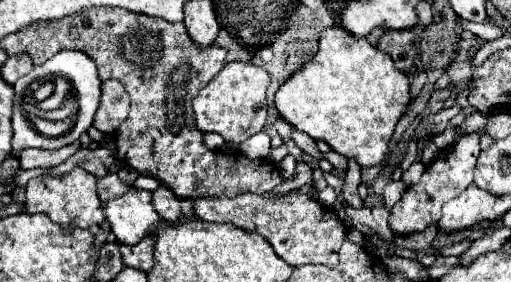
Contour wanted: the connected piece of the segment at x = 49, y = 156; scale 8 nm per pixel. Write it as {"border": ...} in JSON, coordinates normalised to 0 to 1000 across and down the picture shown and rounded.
{"border":[[[157,500],[129,514],[112,532],[82,528],[47,528],[35,557],[39,557],[39,599],[94,599],[106,585],[125,578],[133,557],[141,557],[149,535],[157,528]]]}

